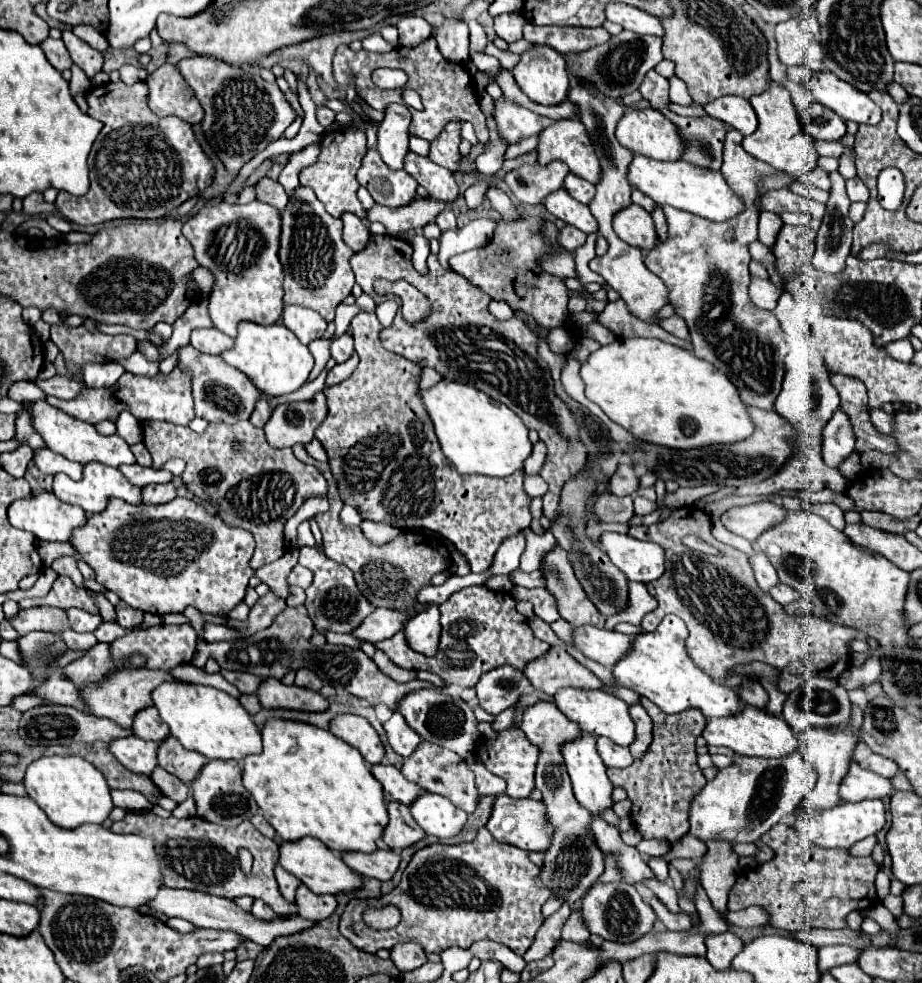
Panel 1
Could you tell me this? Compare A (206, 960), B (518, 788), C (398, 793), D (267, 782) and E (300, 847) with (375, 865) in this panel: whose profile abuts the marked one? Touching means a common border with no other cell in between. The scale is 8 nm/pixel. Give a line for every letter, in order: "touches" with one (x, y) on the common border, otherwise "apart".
A: apart
B: apart
C: apart
D: touches (358, 851)
E: touches (347, 864)

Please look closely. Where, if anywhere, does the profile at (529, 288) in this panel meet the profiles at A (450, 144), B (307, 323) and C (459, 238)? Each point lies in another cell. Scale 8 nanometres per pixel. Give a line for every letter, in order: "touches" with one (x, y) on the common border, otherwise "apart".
A: apart
B: apart
C: touches (474, 248)

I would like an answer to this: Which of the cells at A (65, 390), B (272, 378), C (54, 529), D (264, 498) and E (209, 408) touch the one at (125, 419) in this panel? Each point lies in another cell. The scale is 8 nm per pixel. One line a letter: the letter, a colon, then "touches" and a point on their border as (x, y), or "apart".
A: apart
B: apart
C: apart
D: touches (141, 431)
E: apart

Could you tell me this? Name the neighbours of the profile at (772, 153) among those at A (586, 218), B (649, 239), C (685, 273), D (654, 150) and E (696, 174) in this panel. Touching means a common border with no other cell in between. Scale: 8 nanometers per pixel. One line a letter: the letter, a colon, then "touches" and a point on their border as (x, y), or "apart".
A: apart
B: apart
C: touches (758, 158)
D: apart
E: apart

